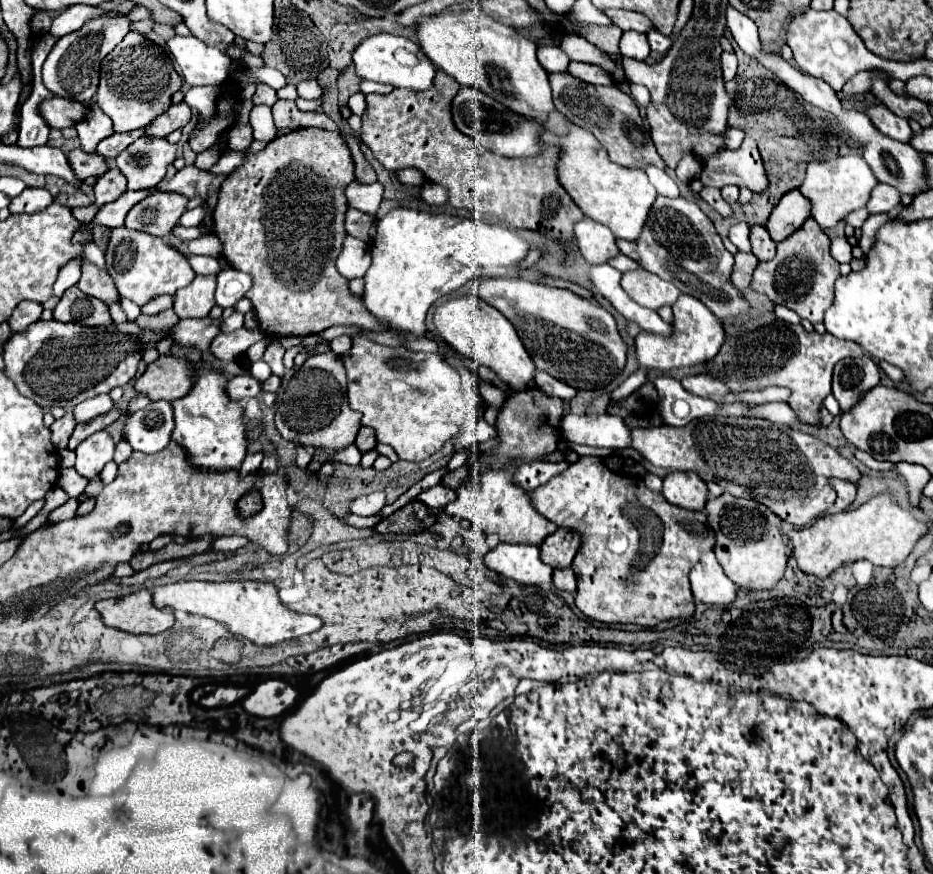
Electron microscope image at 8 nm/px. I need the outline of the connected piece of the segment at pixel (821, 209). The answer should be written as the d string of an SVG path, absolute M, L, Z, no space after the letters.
M845 155L835 157L831 161L811 161L807 165L807 177L799 191L811 201L811 217L823 227L835 227L839 221L843 221L851 211L865 207L871 195L871 189L877 185L877 179L873 179L873 173L869 171L869 165L861 155Z

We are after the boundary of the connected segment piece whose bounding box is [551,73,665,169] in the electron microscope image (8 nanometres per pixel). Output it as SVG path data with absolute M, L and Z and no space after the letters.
M555 73L551 75L551 89L553 89L555 109L563 113L571 123L589 129L597 137L597 141L607 149L613 163L631 169L643 169L647 165L665 169L665 161L657 155L635 101L619 87L589 85L589 83L581 83L579 79L573 79L569 73Z

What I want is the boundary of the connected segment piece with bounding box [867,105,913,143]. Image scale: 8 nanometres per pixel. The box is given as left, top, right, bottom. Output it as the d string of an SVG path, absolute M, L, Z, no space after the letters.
M885 105L871 107L867 111L867 117L873 121L873 125L881 133L885 133L885 135L889 135L889 137L893 137L893 139L897 139L901 143L909 143L911 137L913 137L913 131L911 131L909 123L905 119L897 117L895 113L891 113Z

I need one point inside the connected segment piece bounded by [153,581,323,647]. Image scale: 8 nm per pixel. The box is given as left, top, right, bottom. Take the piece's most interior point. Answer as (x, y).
(251, 609)

